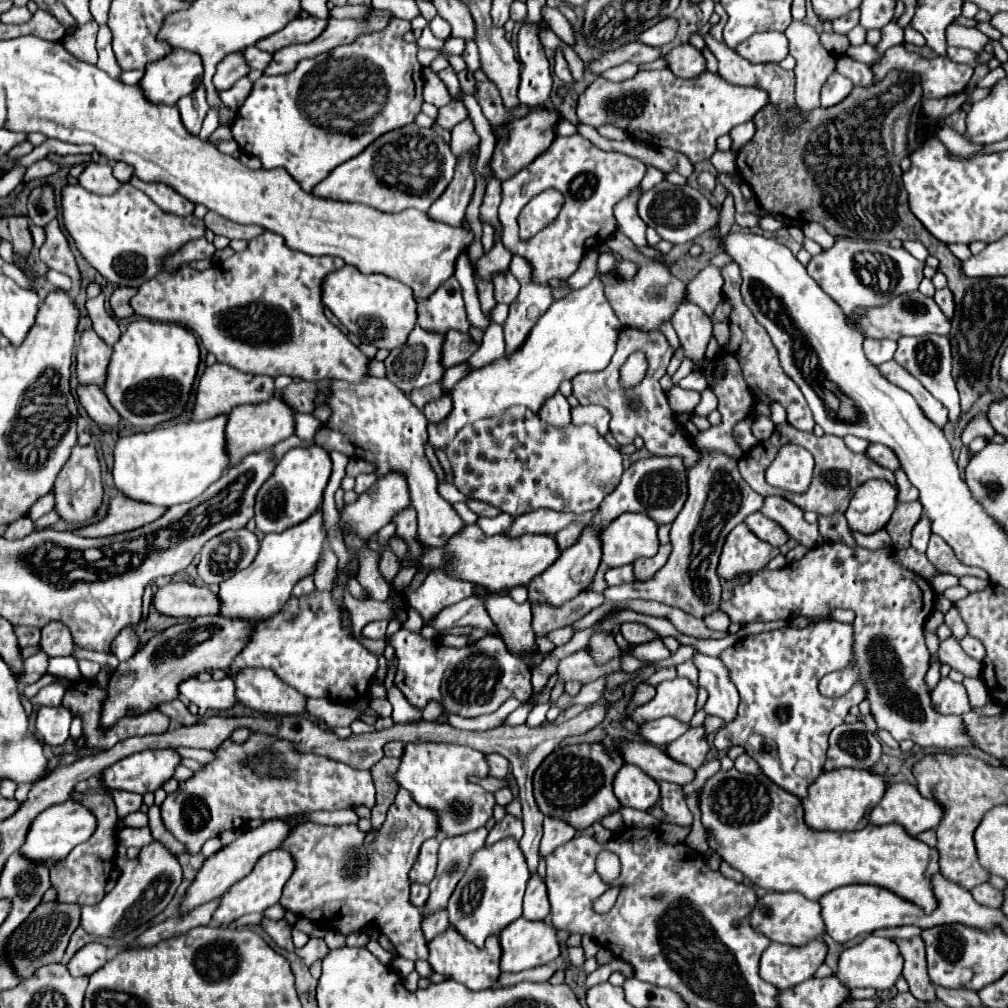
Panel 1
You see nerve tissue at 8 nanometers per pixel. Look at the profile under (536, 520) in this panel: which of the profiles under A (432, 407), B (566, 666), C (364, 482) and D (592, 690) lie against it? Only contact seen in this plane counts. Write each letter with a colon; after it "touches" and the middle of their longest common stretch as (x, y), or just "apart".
A: apart
B: apart
C: apart
D: apart

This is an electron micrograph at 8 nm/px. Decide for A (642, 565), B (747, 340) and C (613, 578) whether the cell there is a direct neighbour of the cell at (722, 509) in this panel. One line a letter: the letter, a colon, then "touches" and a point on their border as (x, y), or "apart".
A: touches (660, 567)
B: touches (721, 453)
C: touches (623, 584)

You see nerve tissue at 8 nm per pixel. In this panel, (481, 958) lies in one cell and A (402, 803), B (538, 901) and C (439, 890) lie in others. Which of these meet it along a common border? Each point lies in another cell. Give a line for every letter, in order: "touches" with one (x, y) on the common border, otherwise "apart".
A: touches (428, 950)
B: apart
C: apart

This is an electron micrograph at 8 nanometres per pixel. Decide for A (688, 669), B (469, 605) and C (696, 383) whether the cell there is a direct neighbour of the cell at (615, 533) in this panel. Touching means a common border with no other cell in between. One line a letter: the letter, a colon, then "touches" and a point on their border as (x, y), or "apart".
A: apart
B: apart
C: apart

